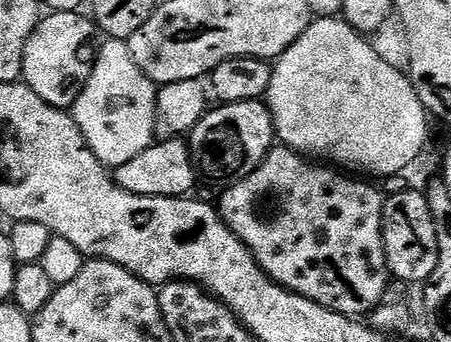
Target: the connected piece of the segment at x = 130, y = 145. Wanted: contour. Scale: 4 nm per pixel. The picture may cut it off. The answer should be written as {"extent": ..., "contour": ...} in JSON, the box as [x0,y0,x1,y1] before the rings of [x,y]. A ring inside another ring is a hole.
{"extent":[71,40,159,168],"contour":[[[105,40],[105,43],[100,43],[99,49],[95,54],[95,61],[93,63],[93,71],[91,72],[91,76],[87,80],[87,84],[83,88],[83,92],[79,96],[79,100],[77,103],[72,106],[71,113],[73,119],[79,124],[79,128],[83,132],[83,136],[85,137],[85,144],[89,147],[89,151],[94,154],[95,157],[98,158],[104,166],[107,168],[116,168],[122,166],[123,164],[127,164],[127,160],[133,159],[135,156],[139,156],[139,152],[143,152],[147,147],[153,145],[155,141],[154,132],[155,132],[155,122],[156,122],[156,96],[158,92],[159,86],[158,83],[152,82],[146,76],[143,71],[137,67],[135,64],[135,60],[131,56],[131,52],[129,51],[129,43],[125,40]]]}

